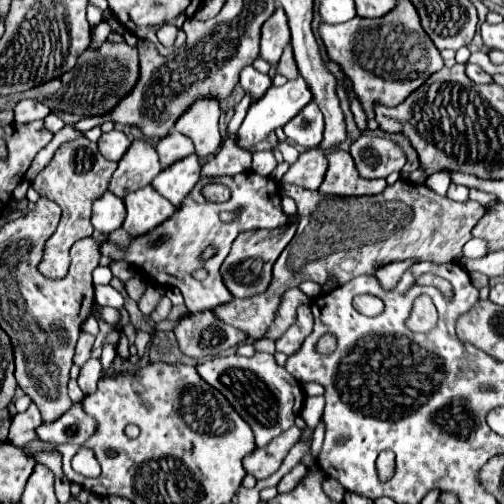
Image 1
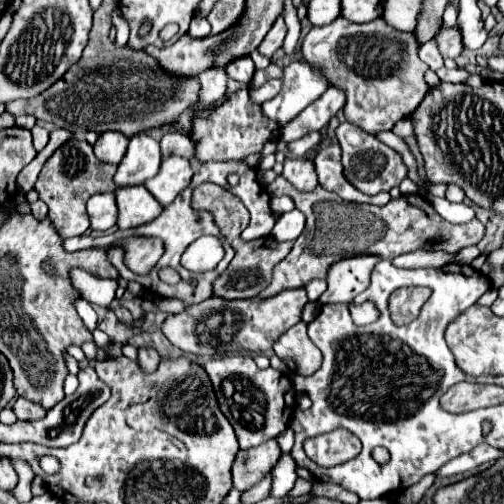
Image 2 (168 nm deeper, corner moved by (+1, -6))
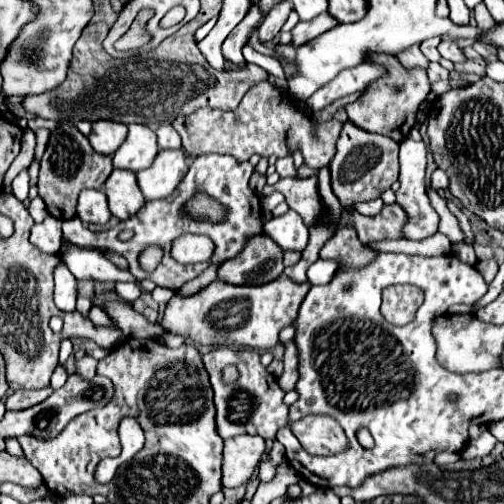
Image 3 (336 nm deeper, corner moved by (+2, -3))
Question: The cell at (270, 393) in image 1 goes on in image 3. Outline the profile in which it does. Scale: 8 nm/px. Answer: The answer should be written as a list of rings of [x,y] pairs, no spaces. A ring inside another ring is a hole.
[[[216,347],[210,353],[202,355],[204,367],[209,375],[209,380],[214,389],[214,405],[216,405],[216,431],[222,439],[230,439],[242,433],[258,435],[264,439],[274,439],[276,431],[288,423],[288,405],[284,405],[282,397],[284,391],[278,387],[276,377],[270,375],[262,363],[260,355],[254,349],[234,351],[230,347]],[[234,363],[240,371],[240,379],[232,385],[222,381],[222,369]]]

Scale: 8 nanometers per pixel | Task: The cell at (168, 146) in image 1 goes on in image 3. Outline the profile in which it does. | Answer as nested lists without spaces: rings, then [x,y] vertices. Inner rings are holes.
[[[162,123],[158,129],[156,129],[156,135],[158,135],[158,145],[160,149],[180,149],[180,135],[174,131],[172,123]]]

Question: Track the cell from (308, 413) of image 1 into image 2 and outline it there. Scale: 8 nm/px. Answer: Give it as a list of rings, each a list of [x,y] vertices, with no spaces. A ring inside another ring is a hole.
[[[291,452],[281,454],[279,462],[271,470],[273,482],[271,482],[271,496],[273,498],[283,498],[287,494],[287,486],[295,484],[297,480],[297,462],[293,462]]]

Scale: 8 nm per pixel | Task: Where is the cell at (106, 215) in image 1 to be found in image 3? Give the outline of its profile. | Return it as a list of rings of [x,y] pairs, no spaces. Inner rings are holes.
[[[84,189],[78,195],[78,207],[76,207],[76,215],[82,223],[96,223],[96,225],[104,225],[110,219],[110,209],[108,209],[108,201],[104,197],[102,191],[96,189]]]

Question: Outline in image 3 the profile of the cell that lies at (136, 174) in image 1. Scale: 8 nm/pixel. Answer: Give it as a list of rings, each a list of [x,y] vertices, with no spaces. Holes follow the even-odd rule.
[[[128,125],[128,137],[112,155],[114,167],[140,171],[146,169],[158,153],[156,133],[146,125]]]

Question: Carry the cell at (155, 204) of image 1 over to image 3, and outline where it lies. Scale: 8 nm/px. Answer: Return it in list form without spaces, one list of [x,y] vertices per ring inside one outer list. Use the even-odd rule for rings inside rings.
[[[114,169],[104,183],[104,193],[108,199],[110,213],[118,219],[128,219],[144,205],[144,195],[138,189],[136,175],[132,171]]]

